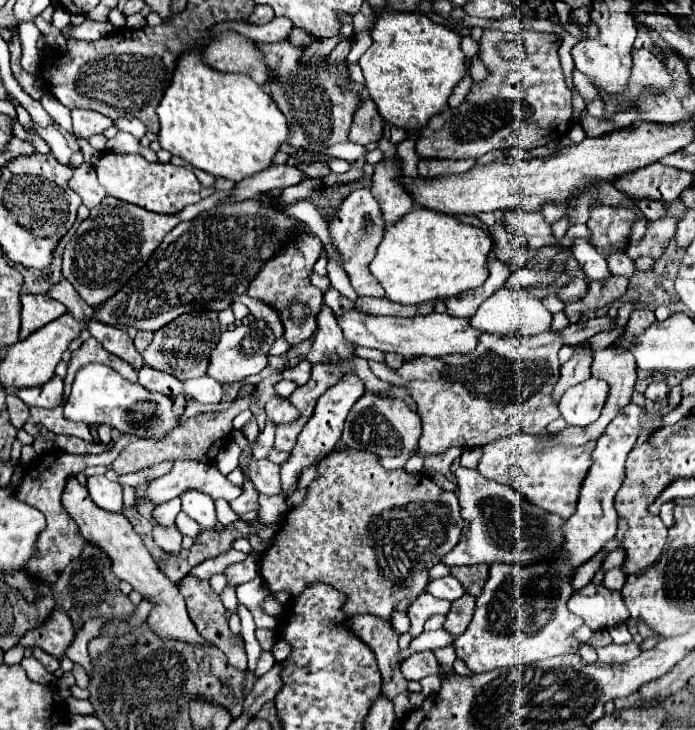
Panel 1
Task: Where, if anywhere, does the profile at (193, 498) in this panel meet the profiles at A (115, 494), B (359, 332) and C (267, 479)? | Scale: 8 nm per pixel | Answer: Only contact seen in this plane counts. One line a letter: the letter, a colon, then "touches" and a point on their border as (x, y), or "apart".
A: apart
B: apart
C: apart

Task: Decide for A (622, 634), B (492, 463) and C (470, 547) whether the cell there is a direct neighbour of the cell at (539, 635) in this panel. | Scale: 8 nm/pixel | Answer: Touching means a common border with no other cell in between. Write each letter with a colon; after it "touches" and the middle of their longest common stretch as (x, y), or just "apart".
A: apart
B: touches (583, 480)
C: touches (540, 561)

